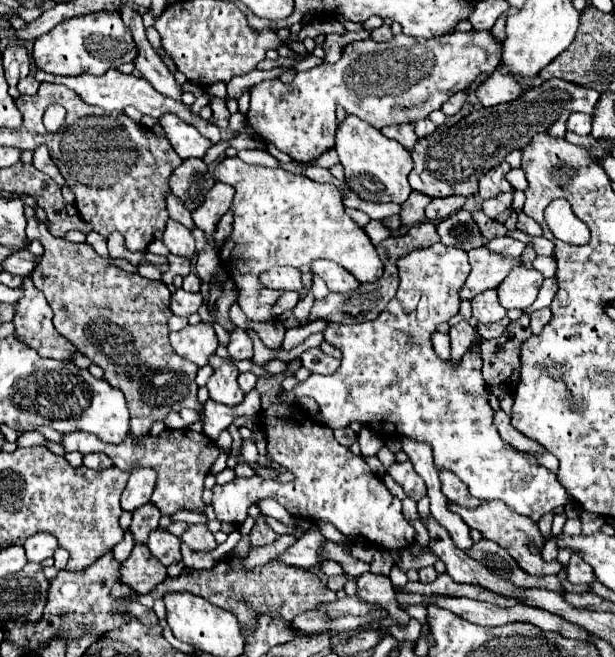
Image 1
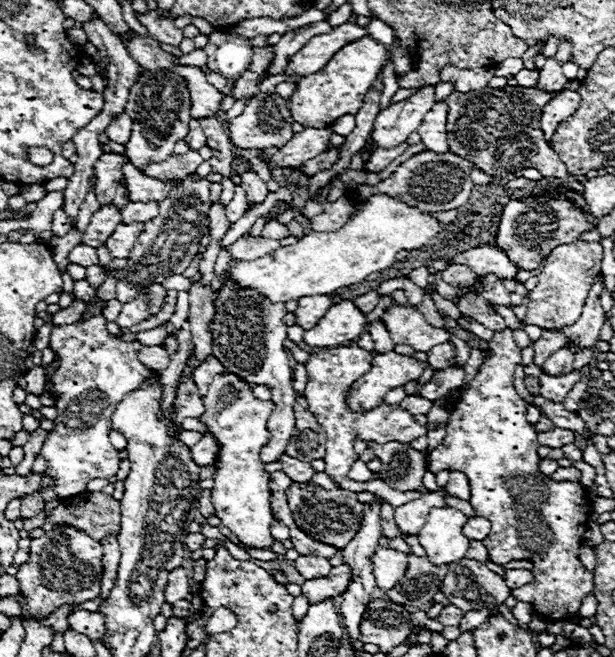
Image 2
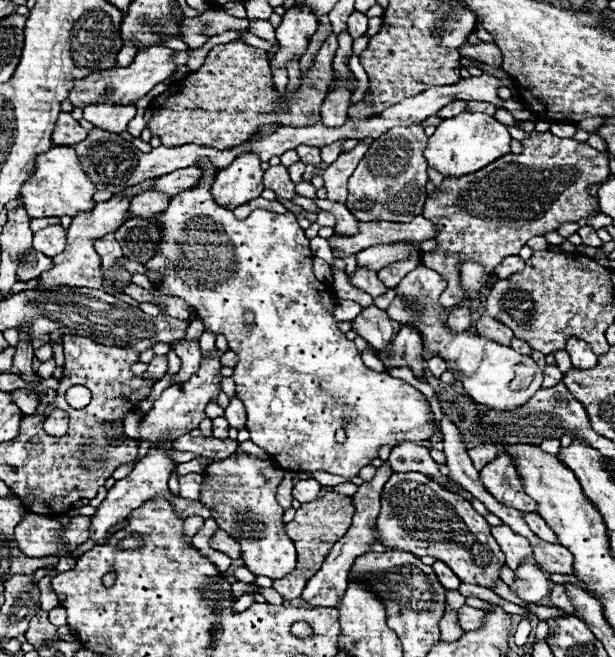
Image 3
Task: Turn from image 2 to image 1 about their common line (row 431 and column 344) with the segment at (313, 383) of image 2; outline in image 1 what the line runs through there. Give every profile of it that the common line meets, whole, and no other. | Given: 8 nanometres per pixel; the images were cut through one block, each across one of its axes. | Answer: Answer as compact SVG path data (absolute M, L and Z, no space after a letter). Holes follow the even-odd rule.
M434 244L430 248L414 250L406 256L400 256L400 286L396 296L388 302L386 310L374 320L354 324L332 322L324 330L324 340L342 350L340 368L330 376L322 376L324 382L320 382L320 386L304 388L304 382L300 382L294 392L286 392L286 400L298 402L302 396L312 396L320 406L320 416L324 424L332 430L346 426L348 422L360 422L364 428L370 428L374 432L378 430L382 434L384 430L386 436L400 434L402 438L424 442L432 448L434 466L438 470L454 472L468 486L472 496L480 500L502 500L514 512L530 516L538 522L544 514L554 512L558 506L566 506L566 502L570 502L568 492L562 488L556 474L540 466L532 454L518 452L500 438L498 428L494 426L494 410L488 400L488 390L482 380L480 352L468 350L454 366L452 360L440 360L432 346L432 334L437 325L447 322L459 312L458 288L462 288L468 272L470 264L466 252L444 244Z

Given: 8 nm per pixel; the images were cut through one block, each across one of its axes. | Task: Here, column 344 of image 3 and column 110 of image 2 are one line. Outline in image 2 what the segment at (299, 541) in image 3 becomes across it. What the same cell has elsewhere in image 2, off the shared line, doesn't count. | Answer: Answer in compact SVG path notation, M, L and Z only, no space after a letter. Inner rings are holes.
M80 492L80 496L64 498L62 504L50 510L50 520L46 520L44 530L54 524L66 522L82 532L88 532L94 540L102 540L120 530L120 504L102 492Z

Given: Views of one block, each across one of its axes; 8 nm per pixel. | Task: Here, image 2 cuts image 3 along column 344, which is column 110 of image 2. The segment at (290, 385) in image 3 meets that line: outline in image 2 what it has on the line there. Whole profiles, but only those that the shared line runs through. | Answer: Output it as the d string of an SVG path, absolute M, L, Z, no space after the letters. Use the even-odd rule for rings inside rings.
M102 314L70 326L52 326L50 348L60 356L60 368L52 376L58 416L54 418L54 428L46 434L40 454L54 478L52 490L64 500L86 492L86 484L94 478L116 476L120 458L108 436L112 430L110 416L124 394L136 390L150 370L136 358L142 344L112 338Z

